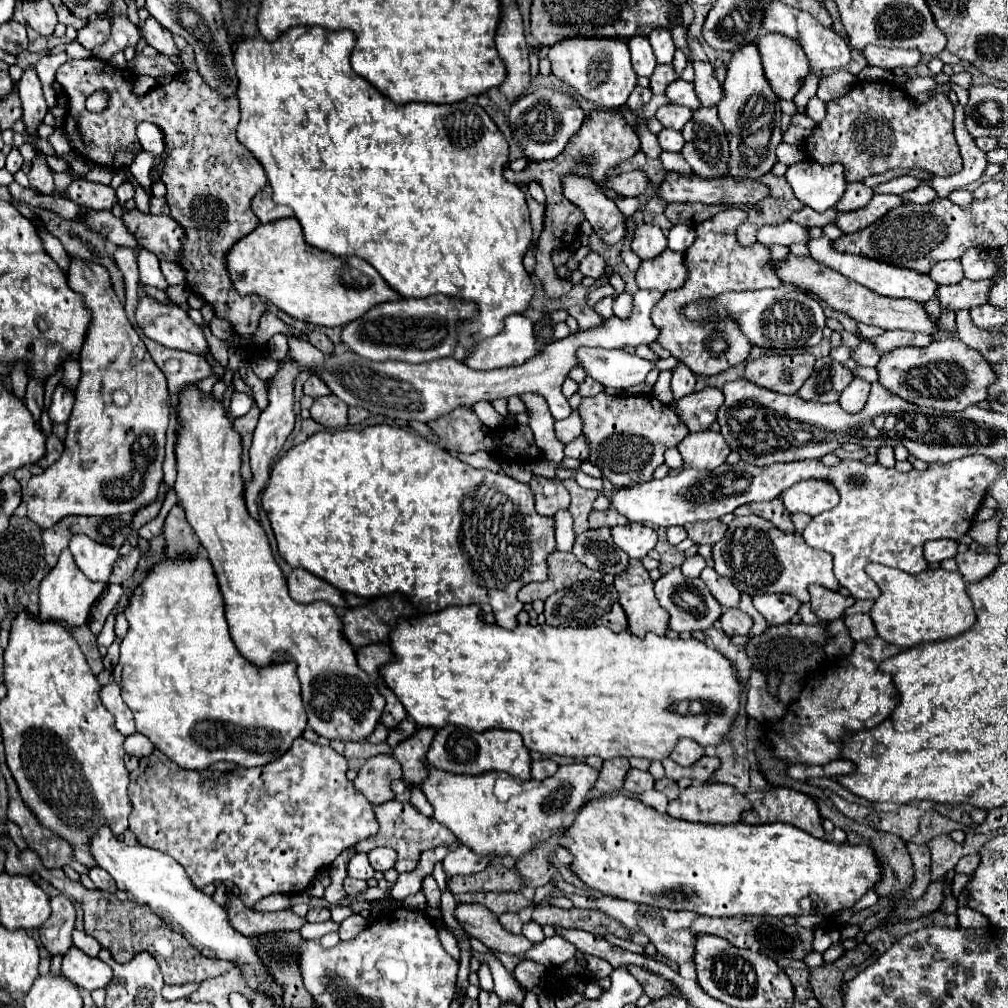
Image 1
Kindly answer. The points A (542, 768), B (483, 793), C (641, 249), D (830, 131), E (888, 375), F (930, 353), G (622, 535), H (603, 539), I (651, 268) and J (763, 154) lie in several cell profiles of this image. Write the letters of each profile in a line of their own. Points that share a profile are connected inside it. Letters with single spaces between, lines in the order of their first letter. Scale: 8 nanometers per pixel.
A
B
C
D
E F
G
H
I
J

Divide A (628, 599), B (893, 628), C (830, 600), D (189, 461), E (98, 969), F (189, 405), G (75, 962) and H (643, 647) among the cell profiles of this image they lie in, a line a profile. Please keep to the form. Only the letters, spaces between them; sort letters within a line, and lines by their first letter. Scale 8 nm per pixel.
A
B
C
D F
E G
H

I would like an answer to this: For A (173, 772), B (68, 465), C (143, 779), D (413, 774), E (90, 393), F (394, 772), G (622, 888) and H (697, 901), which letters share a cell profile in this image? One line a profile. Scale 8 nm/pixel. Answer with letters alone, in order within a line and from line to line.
A C
B E
D
F
G H

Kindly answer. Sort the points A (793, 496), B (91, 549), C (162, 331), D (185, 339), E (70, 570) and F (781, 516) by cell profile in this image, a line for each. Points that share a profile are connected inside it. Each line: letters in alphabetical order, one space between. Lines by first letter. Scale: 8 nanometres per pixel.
A
B
C D
E
F

